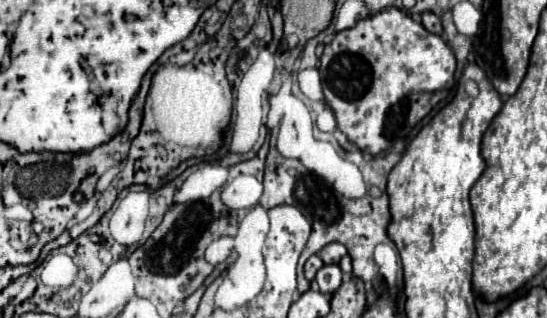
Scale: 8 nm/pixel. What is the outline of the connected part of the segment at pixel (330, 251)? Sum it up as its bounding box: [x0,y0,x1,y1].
[318,242,346,264]

